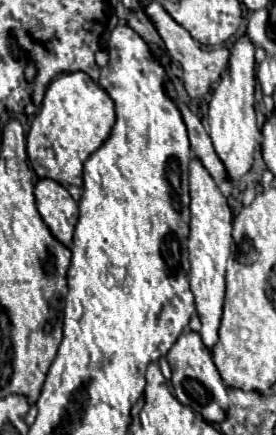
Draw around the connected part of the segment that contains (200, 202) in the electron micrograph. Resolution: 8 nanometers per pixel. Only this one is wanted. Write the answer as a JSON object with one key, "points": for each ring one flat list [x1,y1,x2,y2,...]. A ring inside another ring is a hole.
{"points":[[193,162,191,174,189,174,190,208,190,232,187,240,189,250,189,288,195,296,197,316,201,320,201,340,207,350,211,350,217,342,217,330,221,324,223,304,225,304,225,268,229,260,229,246,233,242,231,238,231,226,233,226,233,214,227,206,225,196,221,194,215,180,209,176,209,172,201,166,201,162]]}

